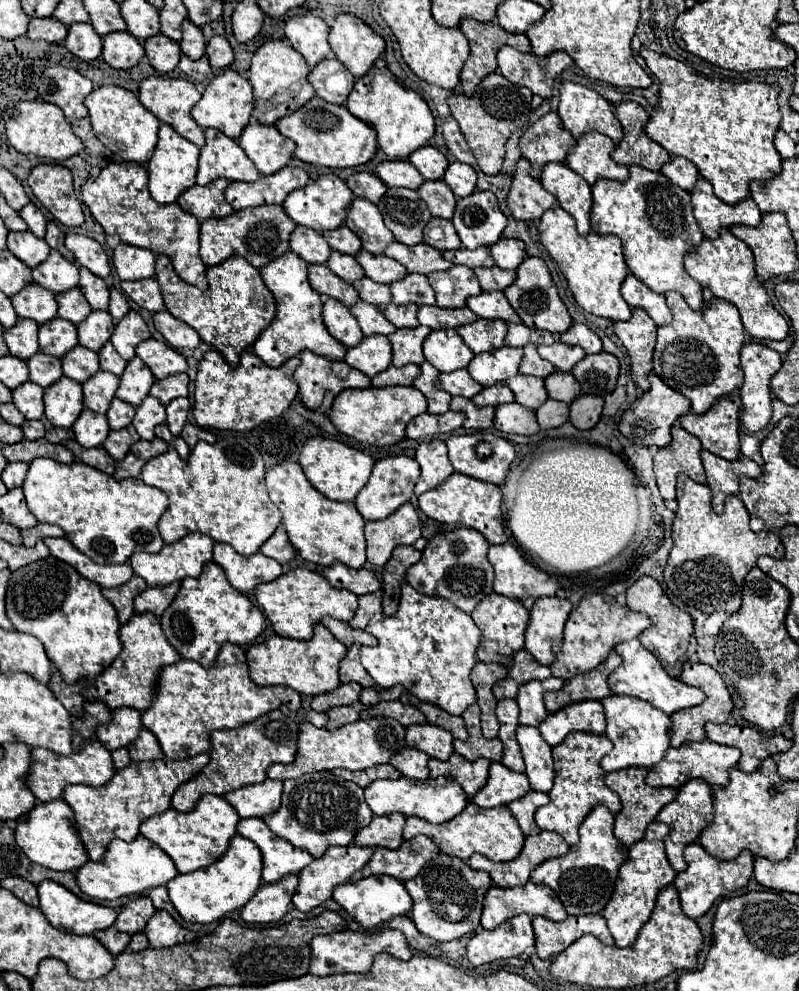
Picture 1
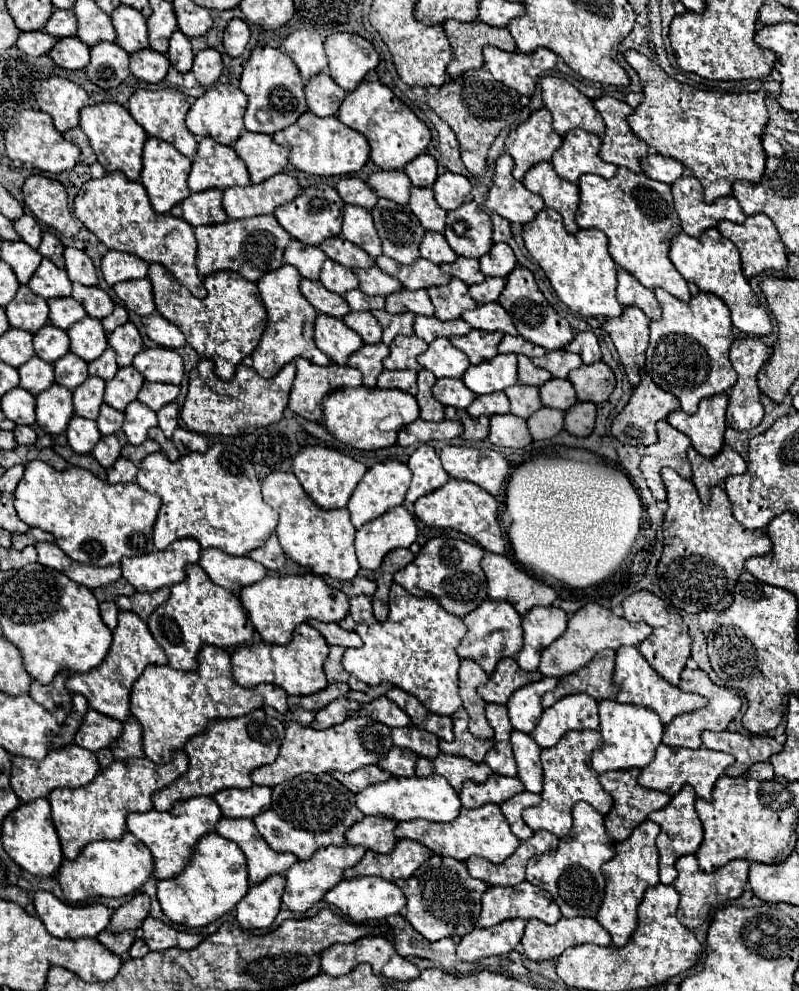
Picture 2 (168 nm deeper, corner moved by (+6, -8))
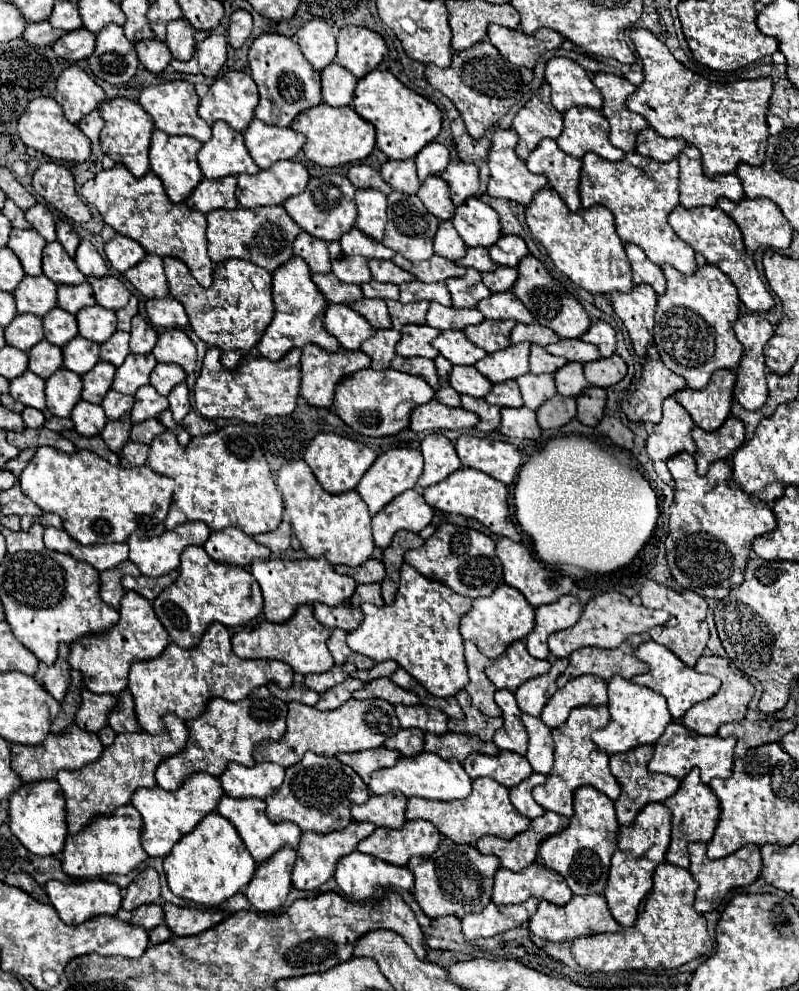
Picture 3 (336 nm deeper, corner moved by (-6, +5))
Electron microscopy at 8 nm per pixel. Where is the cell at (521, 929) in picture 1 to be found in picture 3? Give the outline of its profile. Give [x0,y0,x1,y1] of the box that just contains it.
[461,898,539,940]

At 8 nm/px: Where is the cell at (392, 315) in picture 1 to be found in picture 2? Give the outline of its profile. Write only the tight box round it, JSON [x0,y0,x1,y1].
[373,311,413,345]

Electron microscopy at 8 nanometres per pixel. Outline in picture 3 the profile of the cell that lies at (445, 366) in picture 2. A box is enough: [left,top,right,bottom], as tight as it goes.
[431,330,487,366]

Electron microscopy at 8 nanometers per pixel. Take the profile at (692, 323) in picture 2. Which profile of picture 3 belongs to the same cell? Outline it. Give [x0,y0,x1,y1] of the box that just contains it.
[653,264,743,388]

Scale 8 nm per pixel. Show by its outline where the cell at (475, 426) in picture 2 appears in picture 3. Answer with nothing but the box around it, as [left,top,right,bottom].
[461,396,501,432]

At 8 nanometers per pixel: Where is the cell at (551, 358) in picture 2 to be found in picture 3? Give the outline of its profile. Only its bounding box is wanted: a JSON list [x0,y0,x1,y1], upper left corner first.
[547,340,601,364]

